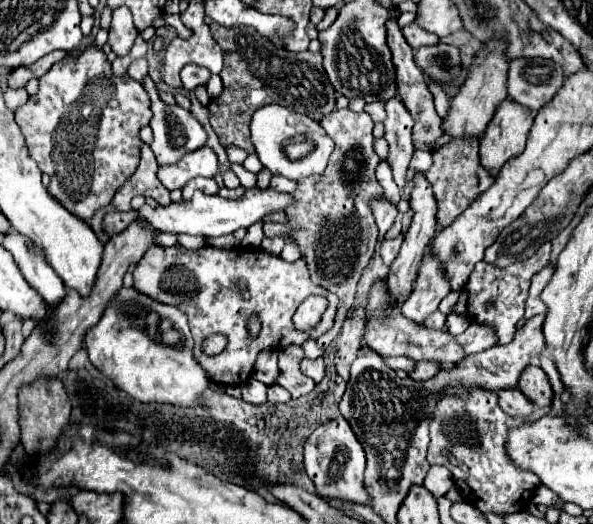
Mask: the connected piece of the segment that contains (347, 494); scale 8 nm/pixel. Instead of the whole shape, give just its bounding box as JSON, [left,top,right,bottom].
[304,416,368,504]

